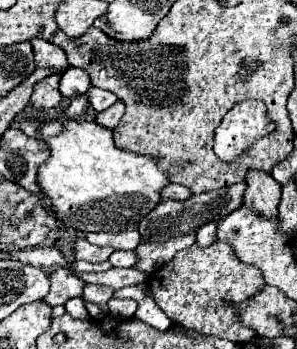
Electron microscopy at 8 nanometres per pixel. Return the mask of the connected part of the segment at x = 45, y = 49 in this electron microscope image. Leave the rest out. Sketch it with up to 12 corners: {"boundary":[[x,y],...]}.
{"boundary":[[34,38],[36,68],[64,72],[66,54],[60,46]]}

